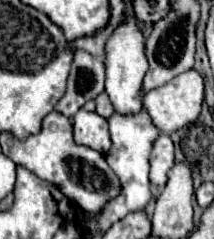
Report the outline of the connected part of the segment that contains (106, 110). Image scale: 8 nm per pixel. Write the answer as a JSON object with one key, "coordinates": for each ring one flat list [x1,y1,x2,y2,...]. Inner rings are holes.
{"coordinates":[[106,91,100,93,100,95,96,97,96,113,108,119,108,117,112,115,112,111,114,111,114,109,112,109,112,105,110,105,110,99,106,97]]}

